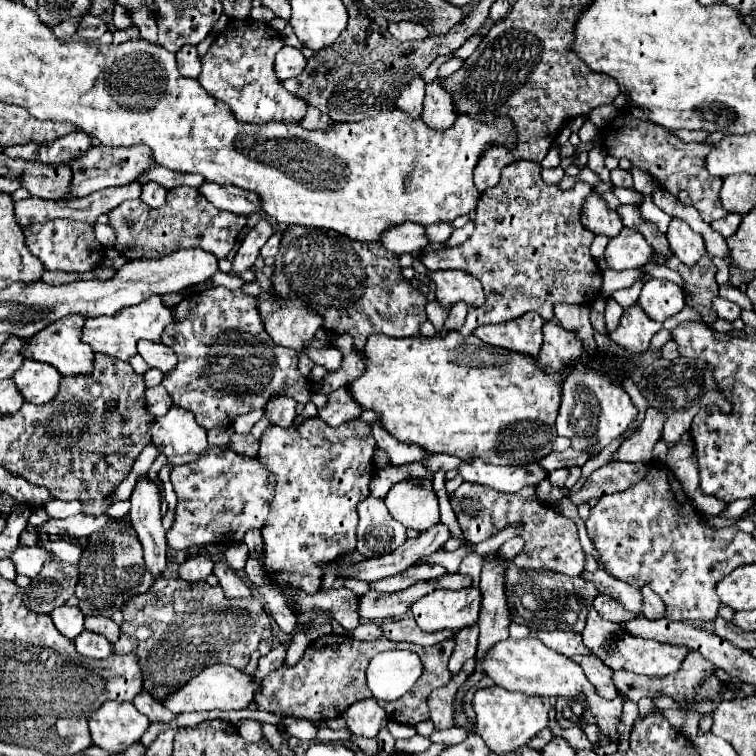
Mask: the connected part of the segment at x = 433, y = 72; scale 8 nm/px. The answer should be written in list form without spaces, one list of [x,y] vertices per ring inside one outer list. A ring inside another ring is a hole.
[[[452,54],[450,56],[444,56],[444,58],[438,58],[436,62],[433,62],[424,72],[422,72],[421,76],[423,77],[426,84],[433,81],[438,75],[438,68],[442,62],[446,62],[446,60],[450,60],[452,58]]]

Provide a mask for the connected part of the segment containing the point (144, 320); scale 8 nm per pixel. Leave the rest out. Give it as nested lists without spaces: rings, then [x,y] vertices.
[[[150,296],[148,300],[142,300],[136,306],[124,308],[116,312],[114,316],[100,316],[100,318],[88,318],[82,330],[82,342],[90,344],[94,352],[102,352],[106,356],[114,356],[118,360],[130,360],[136,356],[136,344],[138,340],[150,340],[150,342],[162,342],[162,330],[174,322],[174,310],[172,306],[164,304],[160,296]]]

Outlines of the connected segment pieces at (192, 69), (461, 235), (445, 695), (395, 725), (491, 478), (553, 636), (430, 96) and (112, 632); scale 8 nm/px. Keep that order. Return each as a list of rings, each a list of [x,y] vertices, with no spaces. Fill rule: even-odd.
[[[182,46],[176,52],[176,62],[178,62],[178,70],[182,72],[182,76],[190,76],[190,78],[198,78],[198,68],[200,68],[200,58],[196,54],[194,46]]]
[[[470,220],[466,226],[462,226],[462,228],[454,230],[454,232],[452,232],[452,236],[450,236],[450,240],[448,240],[446,244],[448,244],[448,246],[458,246],[458,244],[462,244],[462,242],[472,234],[472,230],[474,230],[474,222]]]
[[[468,660],[462,666],[462,672],[458,676],[452,676],[450,682],[438,690],[434,690],[428,696],[428,706],[430,706],[430,720],[434,722],[436,730],[452,728],[456,724],[454,720],[454,702],[456,702],[456,692],[462,688],[468,676],[472,676],[476,670],[476,660]]]
[[[390,720],[388,722],[387,728],[396,740],[408,739],[416,735],[416,730],[414,726],[400,724],[398,722],[394,722],[393,720]]]
[[[474,460],[474,464],[464,462],[458,474],[466,482],[482,484],[506,494],[516,494],[526,486],[538,486],[548,476],[548,472],[538,464],[510,468],[510,466],[492,466],[492,464],[488,466],[482,464],[482,460]]]
[[[554,630],[554,632],[538,632],[536,634],[538,640],[542,640],[548,648],[564,654],[564,656],[576,656],[576,654],[592,654],[584,642],[582,642],[582,636],[578,632],[572,632],[572,630]]]
[[[436,78],[432,84],[426,86],[422,120],[430,130],[446,130],[456,120],[456,112],[454,108],[450,108],[450,96],[442,92],[440,78]]]
[[[88,614],[86,616],[86,622],[84,622],[84,628],[90,630],[90,632],[96,632],[96,634],[102,634],[106,636],[112,644],[118,642],[118,634],[120,634],[120,626],[108,618],[108,616],[98,616],[98,614]]]

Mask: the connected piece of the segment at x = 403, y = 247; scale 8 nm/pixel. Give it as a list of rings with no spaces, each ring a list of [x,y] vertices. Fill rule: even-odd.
[[[400,224],[398,228],[390,228],[390,232],[386,232],[386,236],[382,236],[380,240],[386,248],[390,248],[390,252],[394,254],[414,254],[424,250],[430,240],[426,236],[426,228],[422,224]]]

